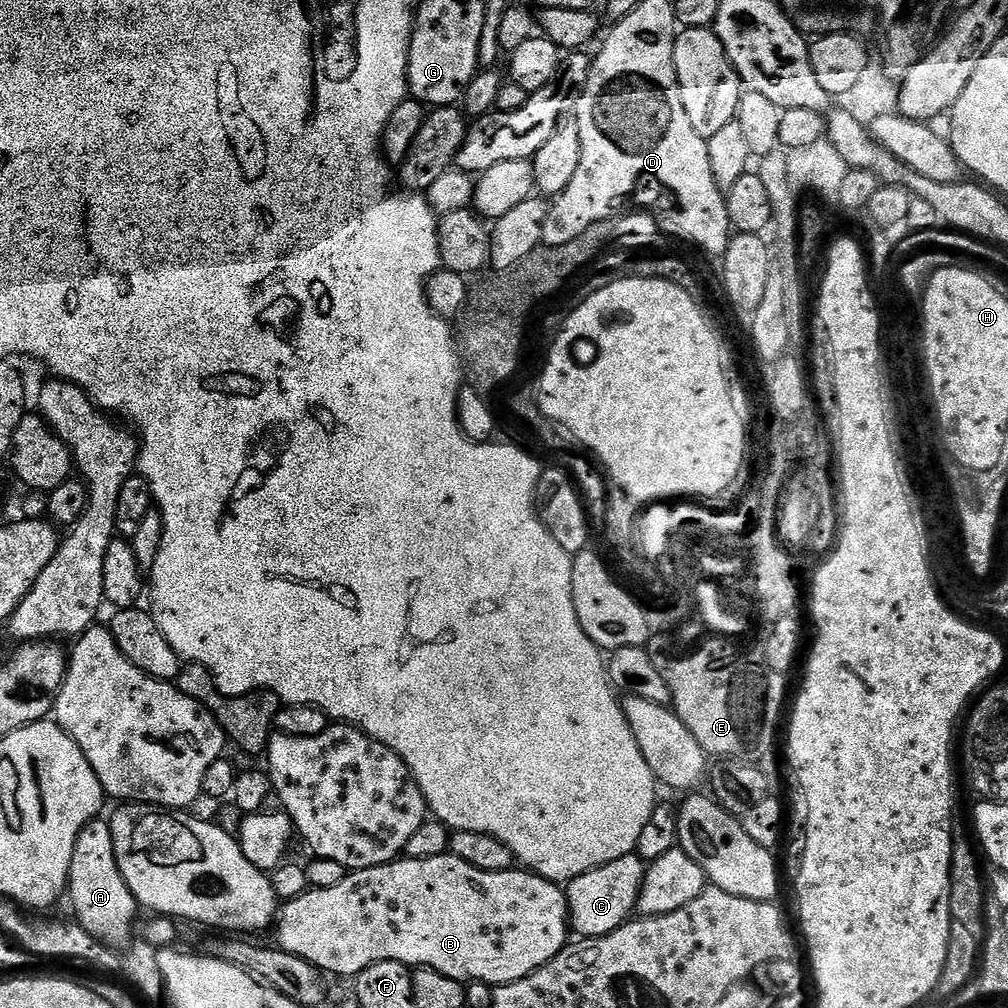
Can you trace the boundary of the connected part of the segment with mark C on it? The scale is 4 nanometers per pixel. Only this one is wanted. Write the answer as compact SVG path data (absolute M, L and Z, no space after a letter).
M633 854L618 858L606 866L598 866L586 874L578 874L578 878L567 881L564 897L568 903L568 923L571 931L580 938L605 936L633 919L644 885L645 871L645 861Z

